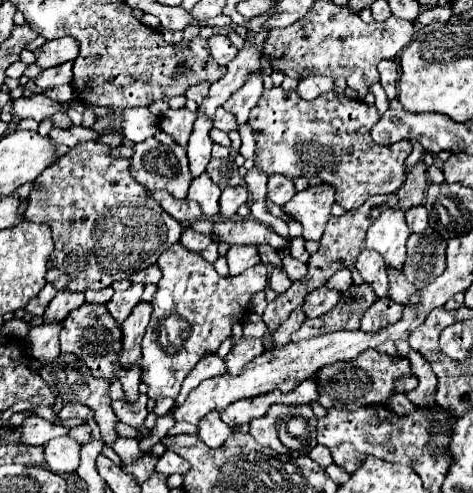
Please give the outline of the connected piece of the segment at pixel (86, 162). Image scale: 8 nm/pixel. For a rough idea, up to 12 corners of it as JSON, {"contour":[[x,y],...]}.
{"contour":[[95,140],[41,176],[45,278],[103,290],[157,262],[183,226]]}

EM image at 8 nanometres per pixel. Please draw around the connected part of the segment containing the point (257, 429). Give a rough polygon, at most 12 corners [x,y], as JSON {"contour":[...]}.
{"contour":[[275,404],[253,420],[251,436],[281,454],[305,454],[279,438],[281,422],[293,416],[313,418],[309,406]]}

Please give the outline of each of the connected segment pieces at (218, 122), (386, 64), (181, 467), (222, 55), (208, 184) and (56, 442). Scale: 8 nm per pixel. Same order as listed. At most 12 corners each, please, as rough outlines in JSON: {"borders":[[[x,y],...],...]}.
{"borders":[[[219,112],[213,120],[213,126],[223,132],[237,130],[233,114]],[[381,60],[379,74],[387,98],[397,96],[397,62]],[[165,452],[159,458],[157,472],[185,474],[189,462],[175,452]],[[215,34],[209,42],[211,56],[227,66],[237,48],[225,34]],[[207,172],[189,186],[205,218],[217,214],[221,190]],[[71,436],[49,440],[45,464],[57,474],[75,472],[79,444]]]}

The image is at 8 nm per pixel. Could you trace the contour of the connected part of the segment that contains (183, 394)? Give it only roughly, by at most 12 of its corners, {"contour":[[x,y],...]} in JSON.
{"contour":[[217,354],[205,356],[183,380],[175,406],[203,380],[226,373]]}

